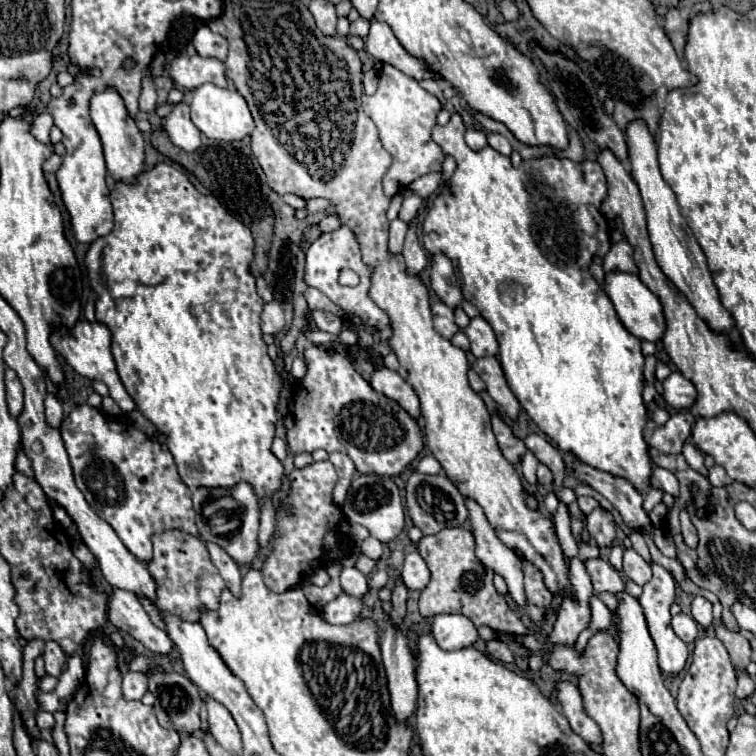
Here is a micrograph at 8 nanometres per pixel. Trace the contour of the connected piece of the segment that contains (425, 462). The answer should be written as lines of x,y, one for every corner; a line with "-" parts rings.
429,454
429,456
423,456
417,464
417,472
421,474
439,474
441,472
441,464

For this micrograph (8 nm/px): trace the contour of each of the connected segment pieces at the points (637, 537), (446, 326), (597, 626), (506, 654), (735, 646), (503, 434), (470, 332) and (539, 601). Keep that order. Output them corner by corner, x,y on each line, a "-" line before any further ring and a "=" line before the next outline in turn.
633,530
631,532
631,544
633,544
633,548
643,556
643,560
647,562
647,564
651,564
651,554
649,554
649,548
647,548
647,544
645,544
645,538
643,538
643,534
639,534
637,530
=
437,302
437,304
433,304
431,308
433,308
435,330
437,330
443,338
451,340
451,338
461,330
461,328
455,324
455,320
453,320
453,310
451,310
447,304
443,304
443,302
=
591,602
591,622
589,622
589,626
579,634
579,638
577,638
577,642
575,642
575,646
577,646
577,650
583,650
583,646
585,646
585,642
595,634
595,632
599,632
599,630
605,630
609,624
611,624
611,614
609,614
609,610
601,604
601,602
=
489,640
487,642
487,652
493,660
499,660
499,662
505,662
505,664
511,664
513,662
513,654
509,650
509,646
501,640
=
723,624
715,628
715,634
717,638
725,644
729,656
731,656
731,662
737,670
745,670
747,664
751,662
751,646
749,642
739,634
739,632
731,632
727,630
=
499,414
491,416
491,424
493,424
493,432
495,432
495,438
497,438
497,444
499,444
501,452
503,452
503,456
515,466
523,458
523,454
527,450
523,440
513,434
511,426
=
481,316
473,318
463,332
465,332
465,336
471,342
471,354
475,358
497,356
499,354
499,346
497,346
495,332
491,330
491,326
=
517,552
521,564
523,564
523,574
525,574
525,596
531,604
541,606
545,610
553,610
553,594
547,590
545,582
543,582
543,574
521,556
521,552

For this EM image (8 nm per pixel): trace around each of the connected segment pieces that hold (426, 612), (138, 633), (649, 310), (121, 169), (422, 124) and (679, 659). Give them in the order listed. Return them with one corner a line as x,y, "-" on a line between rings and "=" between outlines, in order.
447,528
433,536
423,536
417,542
417,550
423,556
427,568
431,570
431,582
423,588
419,598
419,612
425,618
437,614
463,614
477,628
489,626
503,634
527,634
529,630
517,618
517,614
507,606
505,598
497,594
493,586
495,572
487,570
475,556
473,534
465,528
=
113,590
109,598
107,616
113,626
131,634
153,654
169,656
173,652
175,648
173,640
151,622
149,614
141,606
141,602
135,598
135,594
127,590
=
607,272
605,274
605,282
603,282
603,292
609,296
609,300
615,306
615,312
619,316
619,320
623,322
623,326
637,336
639,340
651,340
657,342
663,336
665,330
665,322
663,322
663,310
659,300
655,298
655,294
643,286
643,282
635,276
635,274
627,274
627,272
=
107,86
101,92
93,94
93,104
89,104
89,112
91,112
91,120
93,126
99,132
99,138
103,142
103,152
105,152
105,162
107,162
107,170
109,174
119,182
133,182
135,176
139,172
143,172
143,162
145,162
145,154
143,154
143,136
141,130
135,126
135,120
129,116
121,94
113,88
=
383,66
379,76
377,92
367,96
363,94
363,110
379,128
379,140
383,148
393,156
393,164
383,178
383,188
389,198
405,190
413,180
429,172
441,172
441,164
445,160
443,150
433,142
431,128
435,126
435,118
443,108
441,102
423,90
417,80
395,70
393,66
=
653,564
653,578
643,586
643,594
639,596
639,604
643,608
643,614
645,614
645,620
647,620
647,628
649,628
649,634
655,642
655,648
657,648
657,662
659,662
659,668
667,674
679,674
683,668
685,668
685,662
687,662
687,656
689,656
689,650
687,650
687,644
677,638
677,634
673,632
671,628
671,614
669,614
669,608
675,600
675,580
673,576

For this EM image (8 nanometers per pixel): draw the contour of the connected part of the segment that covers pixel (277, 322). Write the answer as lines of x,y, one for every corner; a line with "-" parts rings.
275,300
265,304
263,314
261,314
261,330
263,330
263,334
275,336
275,334
279,334
283,330
283,326
285,326
285,316
283,316
281,306

